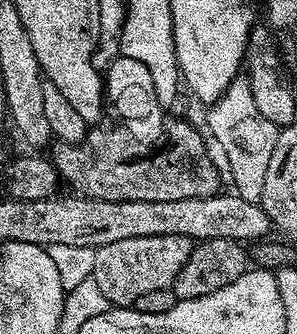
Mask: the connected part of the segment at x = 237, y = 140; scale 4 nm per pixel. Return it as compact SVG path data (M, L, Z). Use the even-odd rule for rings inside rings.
M239 74L237 78L228 86L222 97L214 104L209 105L206 116L206 124L210 127L212 135L218 139L220 147L226 151L226 164L230 167L230 180L234 183L233 191L242 199L248 202L259 203L264 194L265 179L268 175L268 161L272 159L272 150L276 150L279 129L264 114L260 114L259 107L256 106L256 98L252 98L252 82L249 75Z

